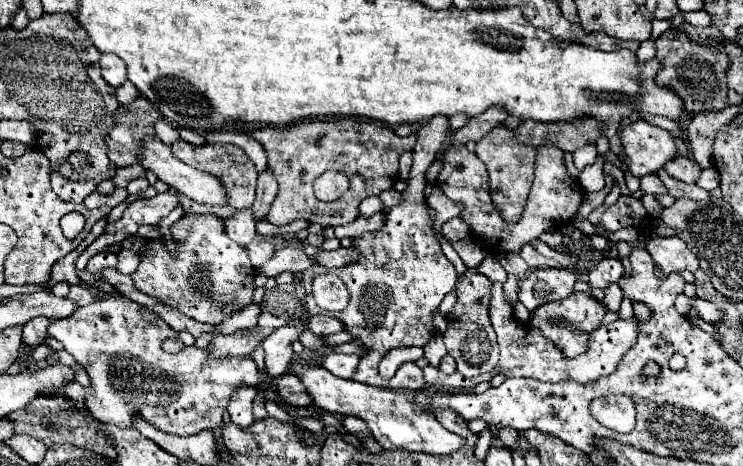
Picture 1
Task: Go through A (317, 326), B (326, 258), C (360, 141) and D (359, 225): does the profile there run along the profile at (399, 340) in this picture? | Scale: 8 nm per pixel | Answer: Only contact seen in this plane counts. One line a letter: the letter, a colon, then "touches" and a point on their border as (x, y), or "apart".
A: touches (329, 315)
B: touches (351, 262)
C: touches (415, 142)
D: touches (372, 231)

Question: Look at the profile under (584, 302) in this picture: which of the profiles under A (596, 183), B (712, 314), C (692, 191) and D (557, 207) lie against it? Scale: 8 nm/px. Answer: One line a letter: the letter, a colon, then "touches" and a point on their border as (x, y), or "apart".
A: apart
B: apart
C: apart
D: apart

